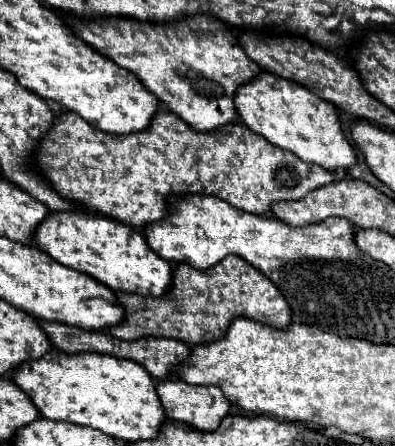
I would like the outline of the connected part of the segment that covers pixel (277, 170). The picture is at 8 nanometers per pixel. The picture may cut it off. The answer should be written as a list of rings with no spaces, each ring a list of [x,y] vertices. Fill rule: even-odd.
[[[159,109],[145,131],[129,135],[105,133],[89,125],[77,113],[63,111],[59,117],[55,117],[53,129],[41,137],[33,165],[45,173],[45,181],[49,181],[49,185],[53,185],[53,189],[57,189],[57,193],[61,193],[65,199],[81,205],[87,211],[97,211],[131,227],[145,227],[147,223],[165,217],[167,195],[215,195],[241,211],[263,215],[269,211],[273,201],[295,201],[305,197],[309,191],[335,181],[335,177],[323,167],[305,163],[297,155],[271,145],[265,141],[265,137],[253,133],[243,123],[229,123],[221,129],[213,129],[213,133],[197,133],[169,109]]]

